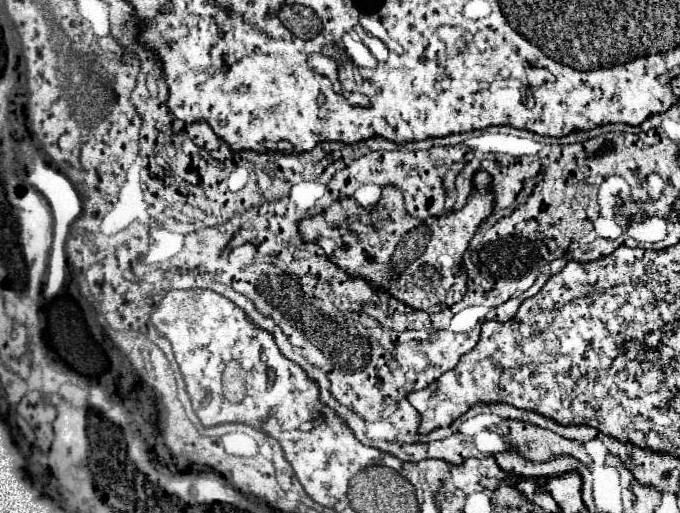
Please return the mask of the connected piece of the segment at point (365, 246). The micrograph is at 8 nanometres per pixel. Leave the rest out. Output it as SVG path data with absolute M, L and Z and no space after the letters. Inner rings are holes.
M485 170L477 172L471 180L473 192L469 194L467 204L461 210L449 212L445 216L429 216L429 232L417 232L409 236L407 236L409 230L413 228L421 230L421 226L427 226L427 224L405 212L403 196L401 192L397 192L397 188L383 188L383 194L377 206L377 216L373 216L371 212L365 212L355 202L355 198L341 200L341 206L347 210L347 218L349 218L347 224L339 230L329 230L325 226L323 214L319 214L317 240L323 242L321 234L325 234L323 248L329 260L345 268L349 276L361 276L369 280L375 288L381 288L389 292L391 296L397 296L397 300L409 304L411 308L437 314L449 308L451 304L459 302L467 292L467 272L463 270L461 262L477 226L493 212L495 196L491 186L493 186L491 176ZM397 218L403 218L403 220L397 220ZM403 234L409 242L401 242ZM393 254L395 254L395 260L393 260Z

